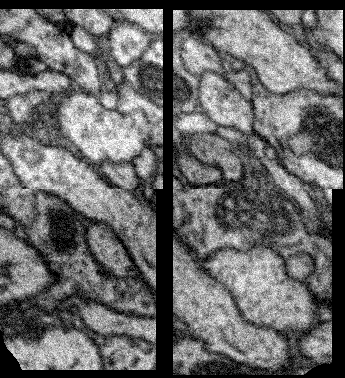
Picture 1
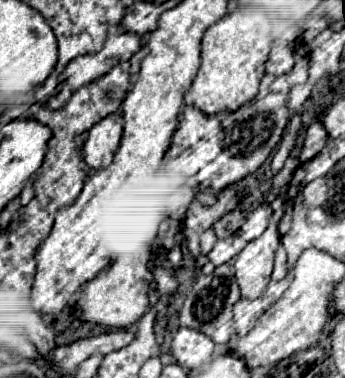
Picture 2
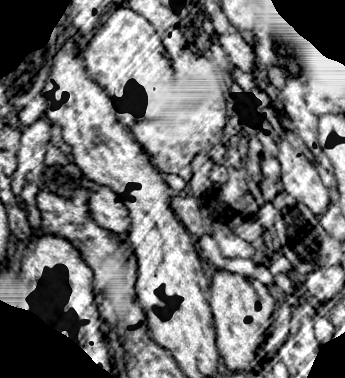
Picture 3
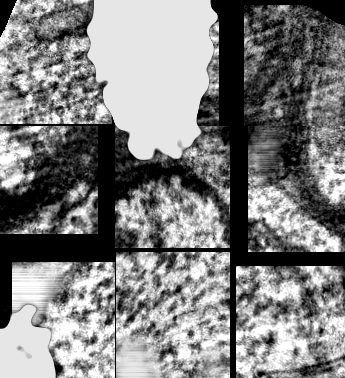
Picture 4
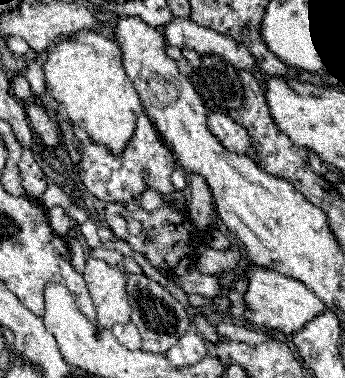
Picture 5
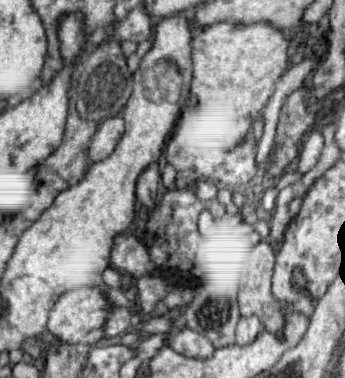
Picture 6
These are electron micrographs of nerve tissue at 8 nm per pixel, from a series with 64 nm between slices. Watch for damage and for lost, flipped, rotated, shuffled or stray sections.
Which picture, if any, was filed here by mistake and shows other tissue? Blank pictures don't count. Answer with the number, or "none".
4

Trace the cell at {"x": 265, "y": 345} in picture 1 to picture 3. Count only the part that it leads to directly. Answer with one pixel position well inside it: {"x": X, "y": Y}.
{"x": 172, "y": 282}

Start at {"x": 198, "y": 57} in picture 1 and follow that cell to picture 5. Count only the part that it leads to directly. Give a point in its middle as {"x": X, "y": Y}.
{"x": 128, "y": 335}

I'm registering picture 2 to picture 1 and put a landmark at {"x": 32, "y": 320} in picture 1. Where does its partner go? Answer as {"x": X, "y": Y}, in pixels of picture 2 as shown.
{"x": 7, "y": 102}

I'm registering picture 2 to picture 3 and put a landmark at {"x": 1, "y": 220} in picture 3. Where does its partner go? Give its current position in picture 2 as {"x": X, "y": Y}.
{"x": 38, "y": 76}

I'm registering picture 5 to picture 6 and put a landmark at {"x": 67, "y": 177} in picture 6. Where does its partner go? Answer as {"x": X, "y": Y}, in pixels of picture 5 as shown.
{"x": 274, "y": 164}

